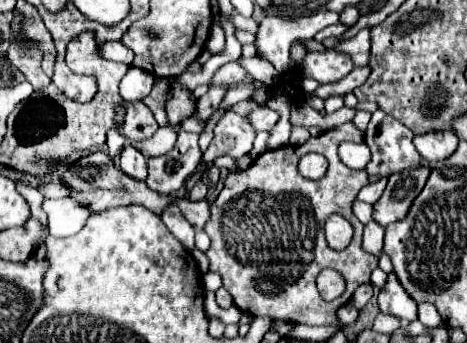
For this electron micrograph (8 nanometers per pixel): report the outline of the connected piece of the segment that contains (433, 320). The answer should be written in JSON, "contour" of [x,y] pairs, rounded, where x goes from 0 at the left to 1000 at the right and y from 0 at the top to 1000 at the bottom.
{"contour":[[[901,886],[897,892],[897,933],[910,945],[910,950],[944,950],[944,921],[936,910],[936,898],[927,886]]]}

